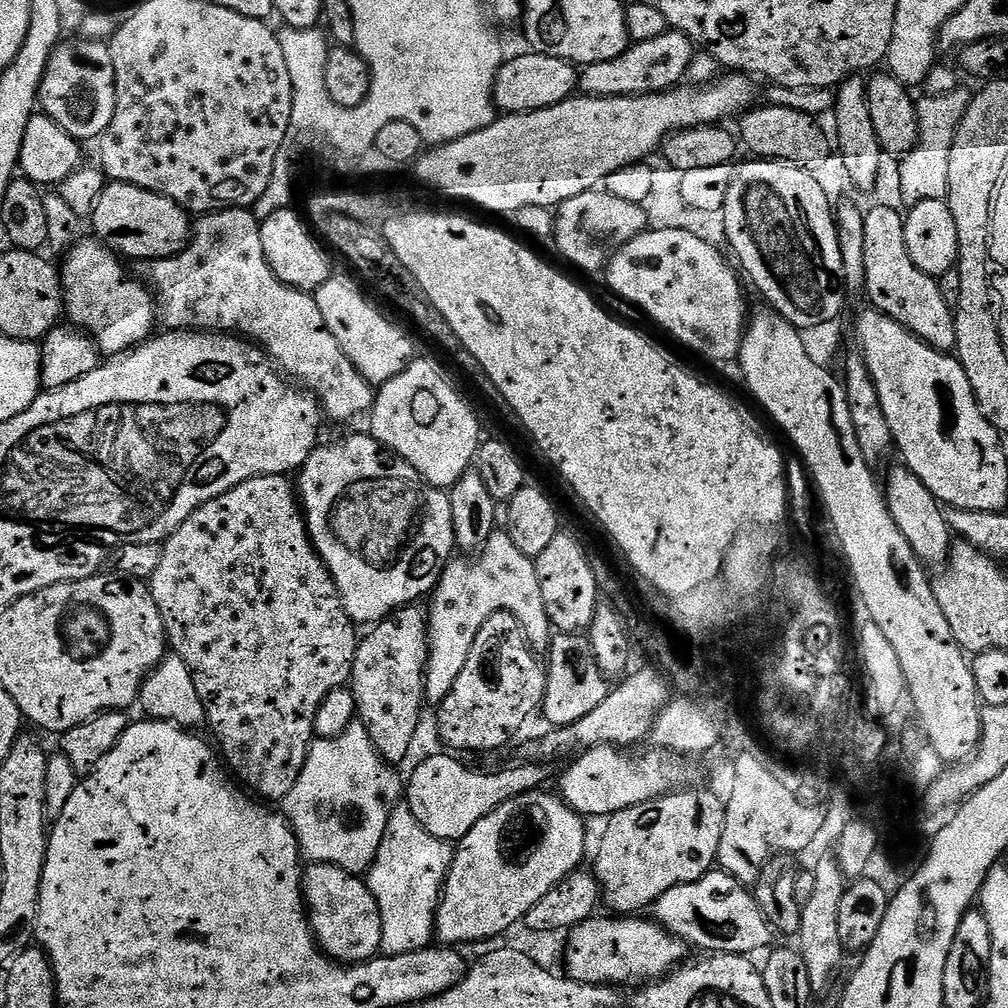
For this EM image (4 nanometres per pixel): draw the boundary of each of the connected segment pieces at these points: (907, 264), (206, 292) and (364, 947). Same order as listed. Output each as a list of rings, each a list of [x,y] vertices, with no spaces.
[[[881,204],[869,207],[864,213],[864,229],[866,230],[866,286],[864,292],[875,311],[890,317],[894,322],[910,330],[919,340],[924,340],[939,352],[951,353],[956,346],[956,317],[953,305],[942,298],[939,283],[928,276],[910,258],[906,250],[906,230],[904,229],[904,216],[899,208],[887,208]]]
[[[227,208],[224,212],[210,212],[201,215],[194,224],[194,235],[188,245],[183,248],[177,256],[171,256],[165,260],[151,261],[152,282],[151,287],[154,289],[154,300],[158,305],[159,315],[168,319],[167,327],[172,330],[203,330],[205,332],[215,332],[217,334],[232,334],[238,329],[241,337],[247,338],[249,341],[255,342],[259,347],[268,353],[273,365],[285,377],[291,378],[293,381],[299,382],[307,391],[313,393],[317,400],[320,401],[320,407],[323,415],[328,416],[332,420],[352,420],[355,416],[360,416],[369,411],[374,399],[373,385],[368,383],[368,379],[358,371],[358,369],[350,362],[350,358],[346,358],[346,354],[342,350],[342,346],[338,346],[338,338],[334,338],[334,334],[330,334],[330,330],[326,326],[326,318],[322,318],[322,310],[318,310],[318,302],[315,295],[307,292],[299,292],[296,288],[291,288],[283,284],[280,279],[274,275],[271,266],[268,264],[266,254],[262,250],[262,234],[260,233],[261,221],[257,220],[251,211],[243,208]]]
[[[309,863],[304,868],[304,897],[310,905],[312,931],[325,954],[339,964],[367,964],[380,952],[382,942],[382,914],[378,902],[367,883],[357,873],[347,872],[333,864]]]

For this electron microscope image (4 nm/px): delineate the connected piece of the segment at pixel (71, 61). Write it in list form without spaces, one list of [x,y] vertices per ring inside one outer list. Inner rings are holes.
[[[76,38],[73,44],[61,43],[54,50],[46,72],[42,78],[38,108],[66,134],[81,142],[95,141],[110,126],[116,105],[116,83],[114,82],[114,62],[103,40]]]

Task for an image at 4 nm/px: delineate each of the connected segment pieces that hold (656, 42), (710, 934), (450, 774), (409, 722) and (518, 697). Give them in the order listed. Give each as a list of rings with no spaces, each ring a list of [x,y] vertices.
[[[669,30],[658,34],[658,38],[650,38],[650,42],[629,43],[618,58],[583,65],[578,88],[586,96],[645,96],[651,92],[667,92],[685,79],[693,55],[692,39],[685,32]]]
[[[723,870],[707,872],[701,880],[666,890],[656,900],[655,912],[655,923],[663,924],[679,940],[705,948],[703,951],[708,954],[748,956],[766,947],[774,937],[774,929],[762,914],[755,895]]]
[[[448,752],[422,762],[406,782],[406,806],[432,837],[448,843],[459,842],[482,820],[510,798],[537,791],[552,776],[552,766],[543,761],[520,764],[492,774],[468,768]]]
[[[409,606],[398,608],[391,616],[381,620],[371,629],[368,637],[361,639],[356,646],[354,670],[350,687],[356,703],[359,723],[370,734],[380,757],[393,766],[400,766],[406,758],[406,752],[414,742],[414,732],[421,717],[426,712],[426,681],[428,678],[428,614],[423,607]]]
[[[499,612],[482,622],[462,674],[458,674],[450,694],[438,705],[441,738],[449,749],[460,754],[492,752],[541,711],[548,669],[535,654],[514,614]]]

